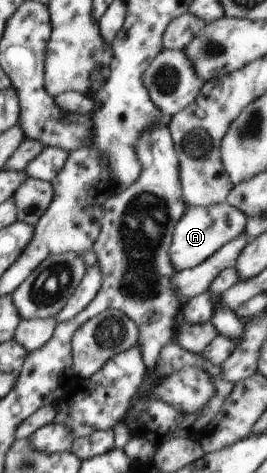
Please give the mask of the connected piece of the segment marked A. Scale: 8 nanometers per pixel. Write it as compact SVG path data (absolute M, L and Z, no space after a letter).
M227 201L210 206L187 207L175 226L170 245L170 258L176 271L194 268L209 259L220 247L244 232L246 218L245 212Z

